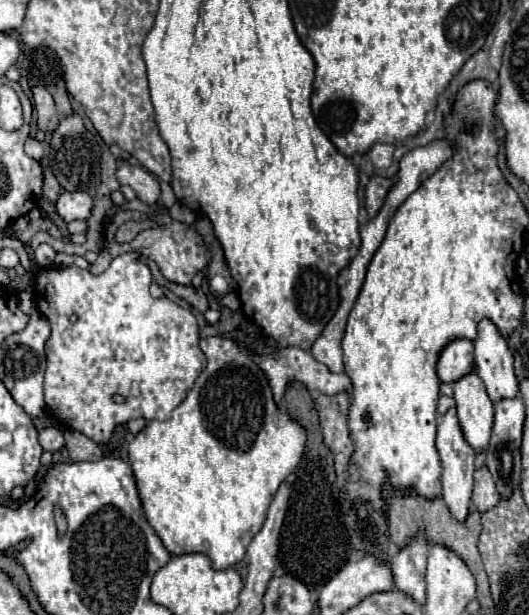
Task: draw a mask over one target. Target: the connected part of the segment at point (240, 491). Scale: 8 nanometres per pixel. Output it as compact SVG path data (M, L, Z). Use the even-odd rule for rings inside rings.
M224 337L200 339L200 349L204 351L204 355L208 359L208 365L200 373L200 377L196 379L196 383L190 389L188 397L174 409L174 413L172 413L172 417L168 421L156 421L156 419L148 421L146 427L128 445L128 455L130 455L130 465L134 469L134 477L136 477L138 493L140 493L140 499L142 499L142 507L146 511L146 519L154 527L158 537L162 539L162 543L168 549L168 553L172 553L172 555L206 553L212 559L212 567L214 569L226 569L226 567L232 567L232 565L236 565L238 561L244 559L246 547L250 545L252 537L262 529L262 523L266 519L266 511L268 511L268 507L270 507L270 503L272 503L280 483L298 467L298 463L300 463L300 459L304 455L306 431L304 431L304 427L296 419L292 419L288 413L278 409L278 405L274 401L274 395L272 395L272 389L270 389L270 383L268 383L268 377L256 365L256 361L250 355L250 351L246 351L244 347L240 347L234 341L224 339Z

